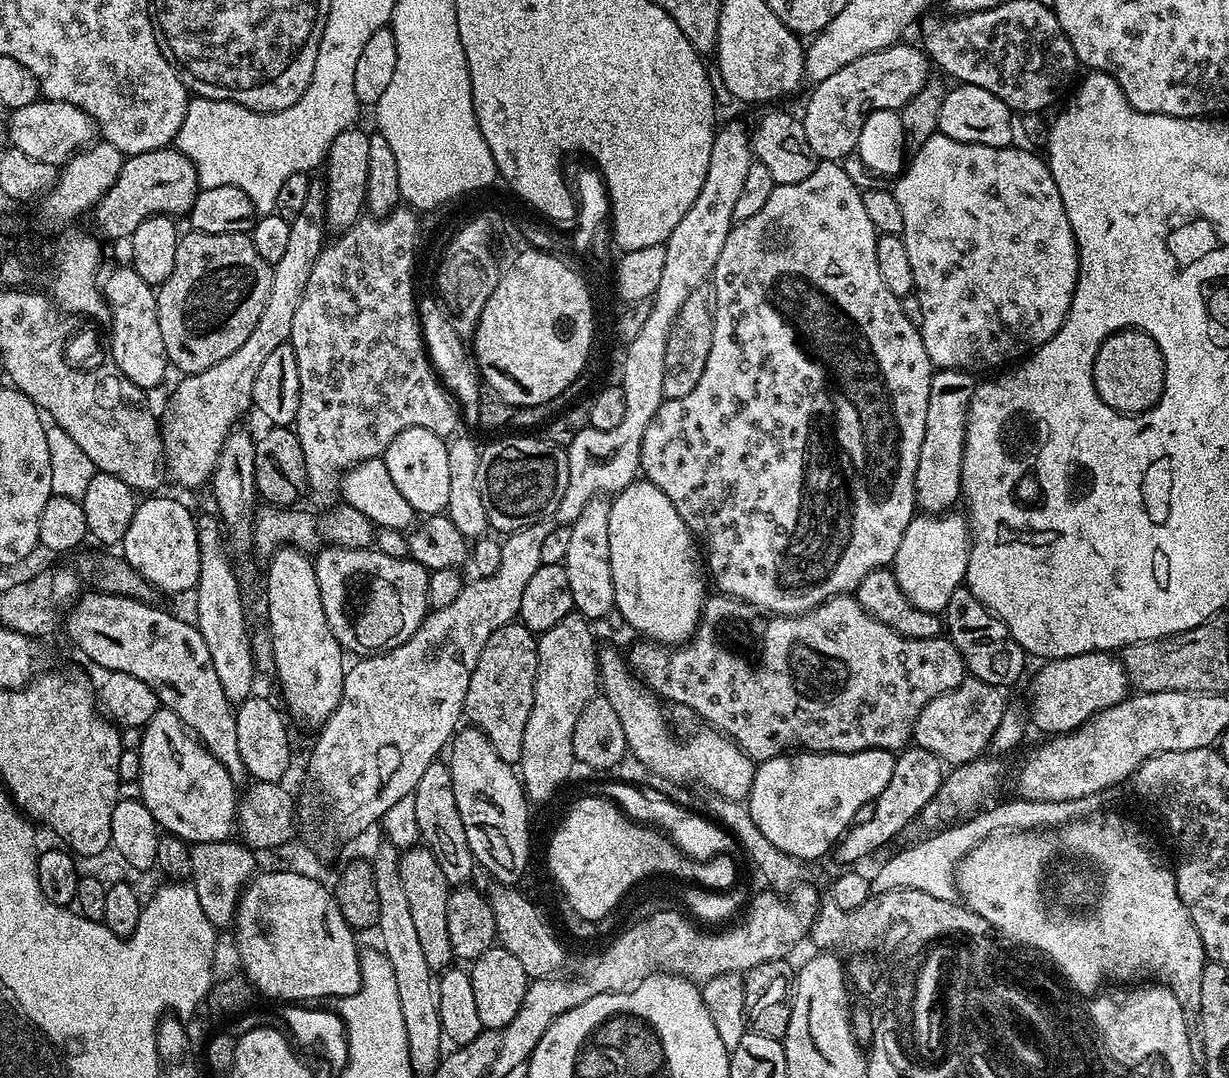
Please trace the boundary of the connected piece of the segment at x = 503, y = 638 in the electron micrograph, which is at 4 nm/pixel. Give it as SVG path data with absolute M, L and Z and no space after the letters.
M513 622L498 626L482 654L478 654L478 666L470 674L470 686L466 686L464 716L473 728L482 730L498 750L498 758L507 764L519 765L522 754L522 734L526 734L526 721L530 719L530 706L534 706L534 682L538 670L537 633L525 624Z

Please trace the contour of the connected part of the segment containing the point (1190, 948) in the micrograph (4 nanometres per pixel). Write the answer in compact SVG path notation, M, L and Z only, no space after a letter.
M1096 812L1068 821L1067 824L1060 825L1059 828L1045 828L1043 830L1008 830L1003 834L988 837L966 858L960 861L955 873L954 883L962 897L963 903L974 909L990 926L994 926L1001 937L1017 944L1024 944L1027 948L1034 948L1040 953L1041 957L1047 958L1051 963L1057 964L1076 980L1084 998L1091 997L1089 992L1091 988L1094 994L1099 993L1109 982L1115 982L1117 985L1124 986L1129 982L1155 982L1171 988L1174 998L1182 1006L1184 1016L1190 1022L1199 1021L1200 1007L1202 1006L1202 974L1206 957L1202 938L1198 938L1198 930L1194 930L1194 922L1178 894L1176 885L1176 873L1171 867L1168 868L1148 849L1148 844L1144 841L1144 836L1140 833L1140 828L1132 820L1127 820L1124 816L1119 816L1116 812Z

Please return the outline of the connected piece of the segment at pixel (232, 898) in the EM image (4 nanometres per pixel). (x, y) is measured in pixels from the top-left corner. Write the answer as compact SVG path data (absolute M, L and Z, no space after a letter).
M231 839L216 842L202 842L191 845L192 880L202 905L202 914L217 930L231 925L236 919L236 908L240 905L240 895L248 886L256 868L257 853L243 842L232 844Z

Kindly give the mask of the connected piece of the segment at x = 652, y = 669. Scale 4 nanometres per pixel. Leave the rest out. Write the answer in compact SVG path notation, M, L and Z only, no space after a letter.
M723 594L709 595L704 601L704 610L700 613L700 625L696 627L696 633L685 644L670 645L657 644L655 642L639 642L630 652L630 667L641 680L647 684L648 689L656 693L661 701L673 700L692 712L697 712L704 719L707 727L718 731L723 736L728 736L737 746L746 753L754 762L763 762L783 756L789 750L807 750L809 752L861 752L871 748L881 748L893 754L909 747L912 740L912 731L918 722L918 714L934 698L954 690L966 678L966 667L962 654L952 645L947 638L906 638L890 626L878 622L856 601L855 595L845 594L836 596L833 600L819 604L800 616L773 616L760 611L752 604L741 600L735 600L733 596Z

